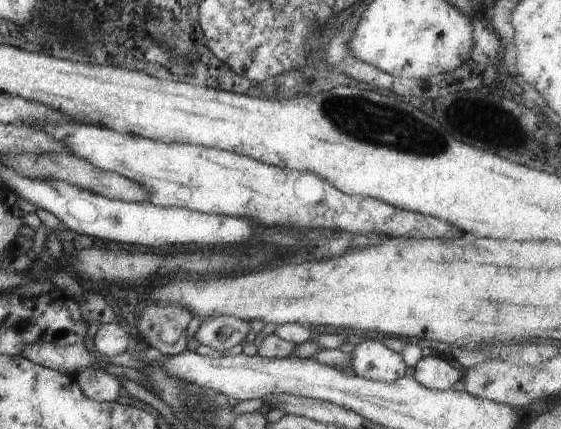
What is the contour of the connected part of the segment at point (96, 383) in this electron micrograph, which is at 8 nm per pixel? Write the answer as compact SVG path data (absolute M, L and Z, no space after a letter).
M83 368L75 382L86 398L96 402L112 402L118 396L120 382L101 368Z

